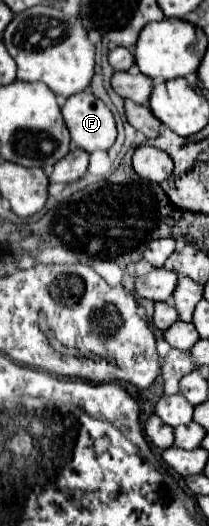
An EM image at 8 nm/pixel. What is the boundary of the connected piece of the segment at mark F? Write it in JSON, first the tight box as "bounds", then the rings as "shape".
{"bounds":[62,90,116,152],"shape":[[[90,90],[74,94],[62,106],[72,142],[86,152],[108,150],[116,140],[116,120],[108,106]]]}

